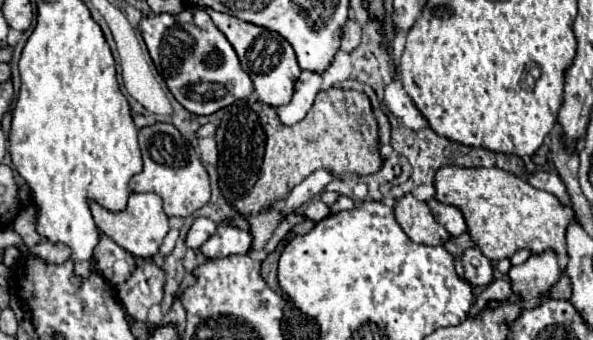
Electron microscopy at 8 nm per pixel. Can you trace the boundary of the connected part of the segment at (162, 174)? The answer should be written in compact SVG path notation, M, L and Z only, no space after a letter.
M157 122L139 130L139 148L143 154L143 172L129 180L131 192L155 192L163 198L167 216L191 216L209 202L209 176L193 146L181 132L167 122Z

